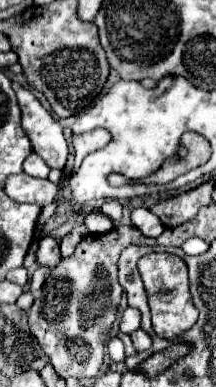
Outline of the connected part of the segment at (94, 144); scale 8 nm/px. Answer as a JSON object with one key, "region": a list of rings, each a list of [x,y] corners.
{"region":[[[96,128],[87,133],[73,136],[73,147],[75,149],[73,171],[77,171],[77,167],[81,165],[81,161],[83,161],[89,153],[105,147],[105,145],[109,143],[109,139],[111,139],[111,135],[103,128]]]}

